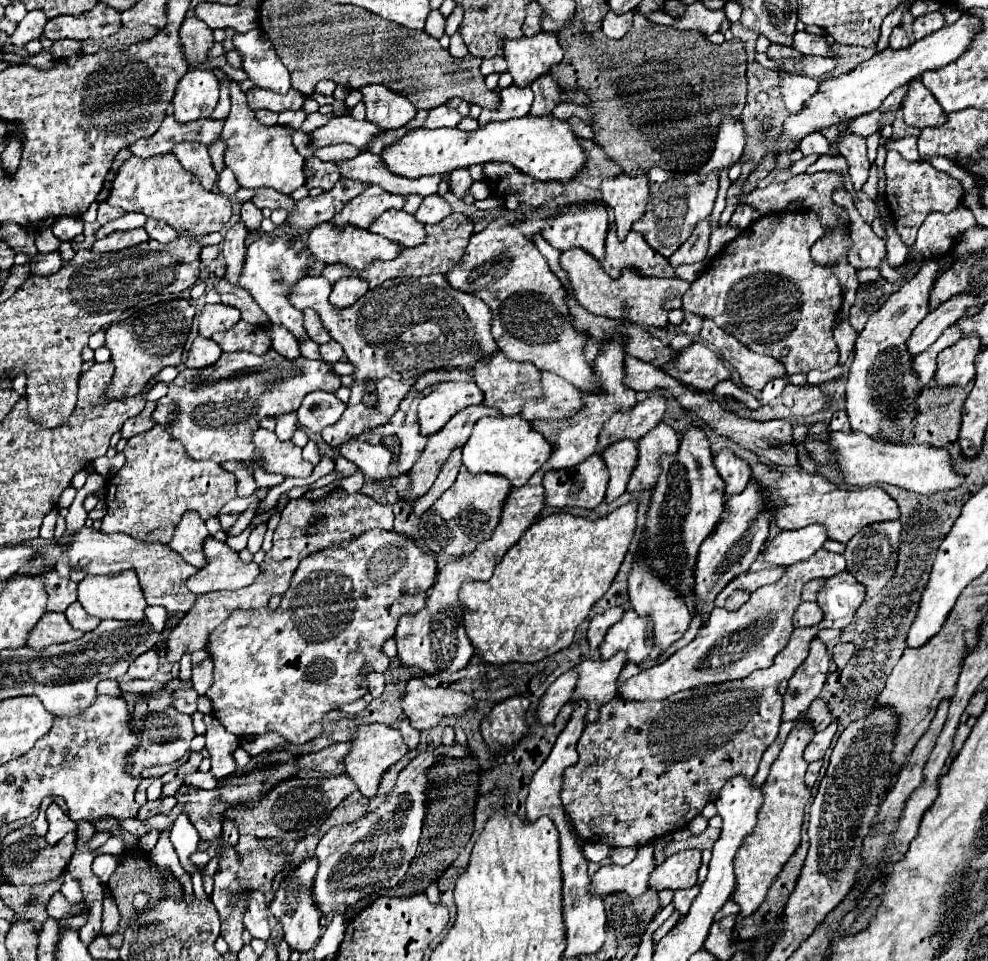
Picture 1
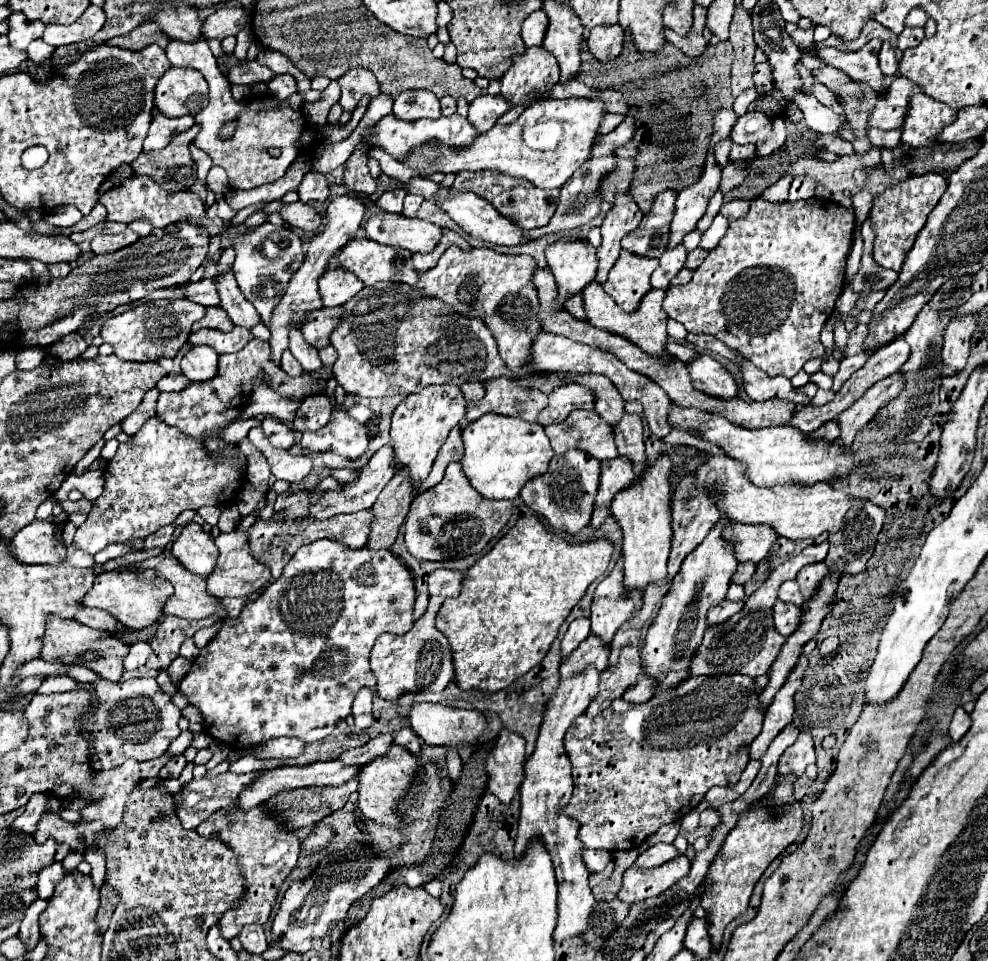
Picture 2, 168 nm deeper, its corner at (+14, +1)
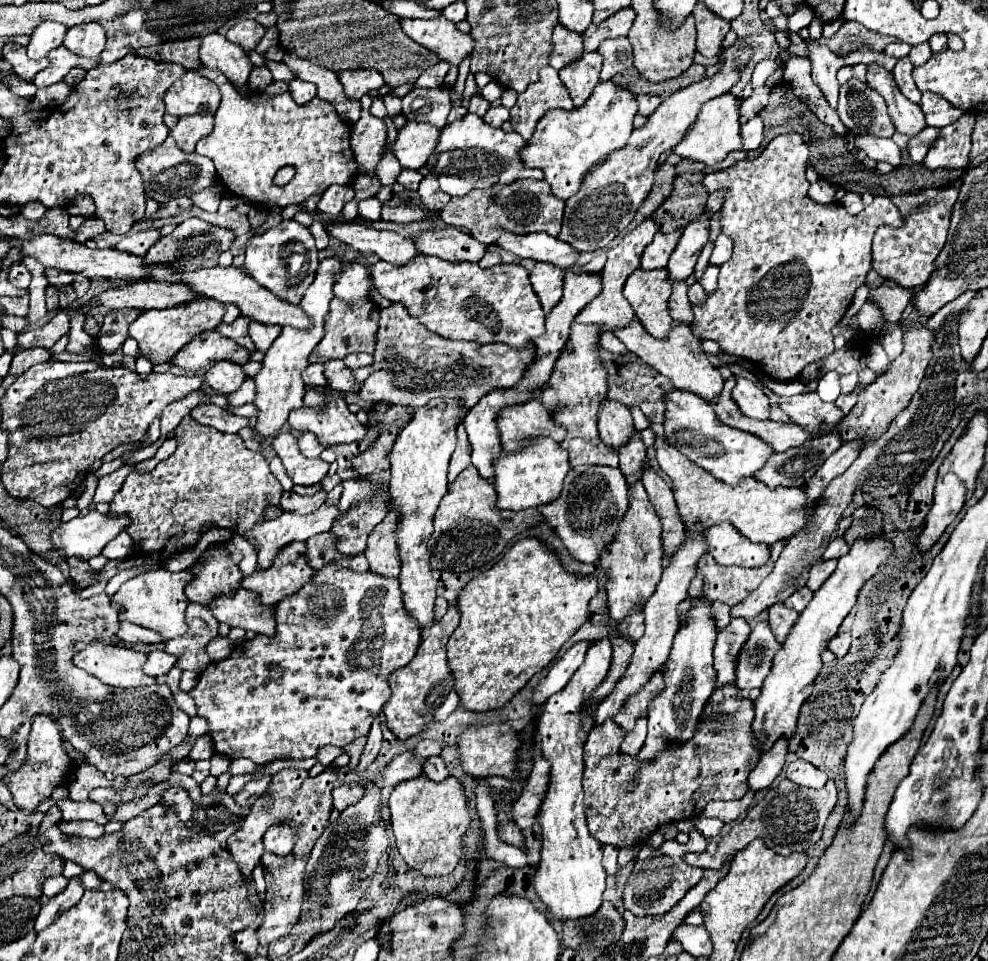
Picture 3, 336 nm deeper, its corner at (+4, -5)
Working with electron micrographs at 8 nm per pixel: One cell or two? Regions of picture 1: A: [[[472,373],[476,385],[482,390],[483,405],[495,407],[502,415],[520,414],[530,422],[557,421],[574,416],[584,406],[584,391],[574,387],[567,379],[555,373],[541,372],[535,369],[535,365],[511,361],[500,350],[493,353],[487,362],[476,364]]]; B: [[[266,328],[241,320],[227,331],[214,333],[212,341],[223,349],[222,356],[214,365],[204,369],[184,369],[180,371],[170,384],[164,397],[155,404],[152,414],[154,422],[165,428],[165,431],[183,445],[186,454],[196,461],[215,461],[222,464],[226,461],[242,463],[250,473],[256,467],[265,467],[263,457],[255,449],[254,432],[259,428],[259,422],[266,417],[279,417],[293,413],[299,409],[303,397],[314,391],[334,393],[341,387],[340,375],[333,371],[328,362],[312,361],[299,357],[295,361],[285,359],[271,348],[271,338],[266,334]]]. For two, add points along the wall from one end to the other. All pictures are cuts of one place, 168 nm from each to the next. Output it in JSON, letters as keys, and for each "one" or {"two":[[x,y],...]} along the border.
{"A":{"two":[[541,372],[540,385],[542,396],[529,400],[521,408],[520,413]]},"B":{"two":[[270,348],[260,354],[245,350],[223,352]]}}

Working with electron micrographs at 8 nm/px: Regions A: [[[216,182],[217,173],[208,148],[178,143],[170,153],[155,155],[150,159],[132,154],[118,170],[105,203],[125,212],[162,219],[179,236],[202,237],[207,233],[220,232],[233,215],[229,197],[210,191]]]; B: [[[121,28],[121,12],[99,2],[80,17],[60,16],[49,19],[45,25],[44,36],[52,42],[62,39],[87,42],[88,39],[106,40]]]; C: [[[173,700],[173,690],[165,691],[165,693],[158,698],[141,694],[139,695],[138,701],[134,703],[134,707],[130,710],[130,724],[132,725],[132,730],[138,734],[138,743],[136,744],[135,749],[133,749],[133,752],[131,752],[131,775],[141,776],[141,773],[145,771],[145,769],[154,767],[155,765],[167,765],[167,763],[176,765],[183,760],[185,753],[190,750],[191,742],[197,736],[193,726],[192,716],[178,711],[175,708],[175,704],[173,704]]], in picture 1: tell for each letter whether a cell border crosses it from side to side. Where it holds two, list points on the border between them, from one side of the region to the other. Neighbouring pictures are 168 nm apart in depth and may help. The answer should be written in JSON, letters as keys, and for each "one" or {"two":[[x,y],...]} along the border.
{"A":{"two":[[171,151],[177,161],[191,172],[204,188],[209,190]]},"B":"one","C":"one"}

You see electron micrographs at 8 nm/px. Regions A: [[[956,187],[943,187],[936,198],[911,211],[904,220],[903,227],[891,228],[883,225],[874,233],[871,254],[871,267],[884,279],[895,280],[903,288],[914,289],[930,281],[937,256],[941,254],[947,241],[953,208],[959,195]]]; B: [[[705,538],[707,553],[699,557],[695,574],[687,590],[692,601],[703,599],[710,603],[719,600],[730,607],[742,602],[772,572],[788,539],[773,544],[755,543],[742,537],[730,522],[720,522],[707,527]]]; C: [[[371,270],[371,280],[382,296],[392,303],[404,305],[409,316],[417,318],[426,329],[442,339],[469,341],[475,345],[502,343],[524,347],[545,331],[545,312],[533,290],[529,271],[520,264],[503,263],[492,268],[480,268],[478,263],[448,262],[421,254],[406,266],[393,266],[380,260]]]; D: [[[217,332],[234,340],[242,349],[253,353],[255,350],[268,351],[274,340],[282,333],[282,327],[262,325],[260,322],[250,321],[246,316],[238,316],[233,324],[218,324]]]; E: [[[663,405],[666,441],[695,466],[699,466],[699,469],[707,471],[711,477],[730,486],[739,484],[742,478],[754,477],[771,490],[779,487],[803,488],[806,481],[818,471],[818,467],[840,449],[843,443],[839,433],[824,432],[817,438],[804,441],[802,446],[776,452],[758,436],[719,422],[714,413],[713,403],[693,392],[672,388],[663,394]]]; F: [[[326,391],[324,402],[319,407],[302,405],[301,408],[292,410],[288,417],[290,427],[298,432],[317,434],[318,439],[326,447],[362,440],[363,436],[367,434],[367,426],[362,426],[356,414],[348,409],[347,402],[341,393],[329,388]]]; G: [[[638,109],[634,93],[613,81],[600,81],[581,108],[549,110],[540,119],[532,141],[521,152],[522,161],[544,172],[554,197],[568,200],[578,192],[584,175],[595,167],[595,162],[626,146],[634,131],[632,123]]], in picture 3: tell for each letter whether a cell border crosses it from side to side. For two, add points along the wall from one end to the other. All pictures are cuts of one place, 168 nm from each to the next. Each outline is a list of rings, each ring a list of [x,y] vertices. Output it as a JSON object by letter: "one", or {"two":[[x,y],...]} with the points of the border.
{"A":"one","B":{"two":[[769,544],[769,557],[757,567],[721,566],[716,564],[706,553]]},"C":"one","D":{"two":[[250,321],[248,334],[256,349]]},"E":{"two":[[775,451],[765,460],[753,476]]},"F":"one","G":"one"}

